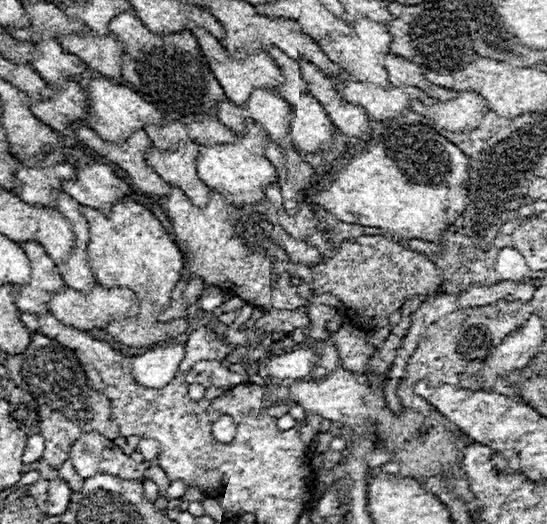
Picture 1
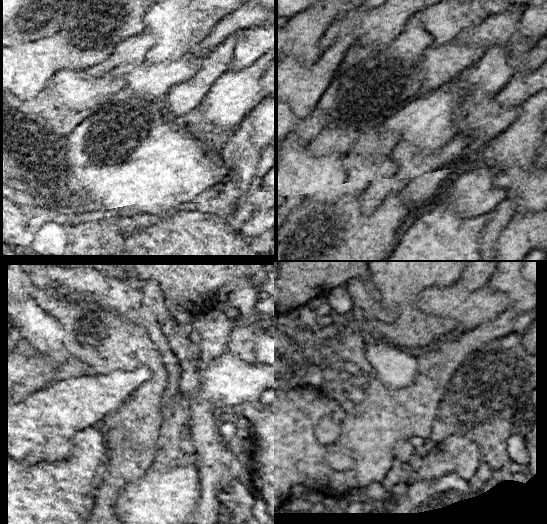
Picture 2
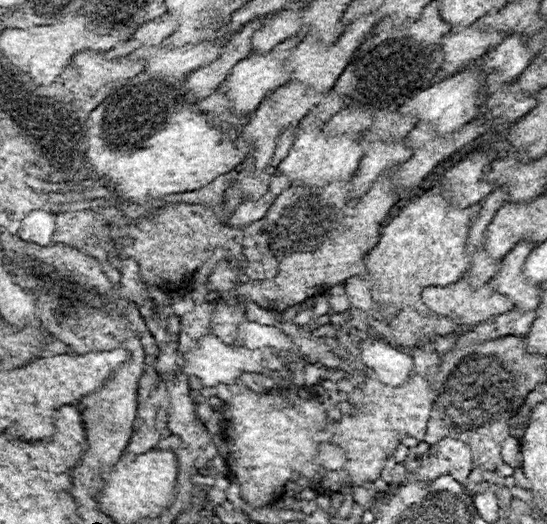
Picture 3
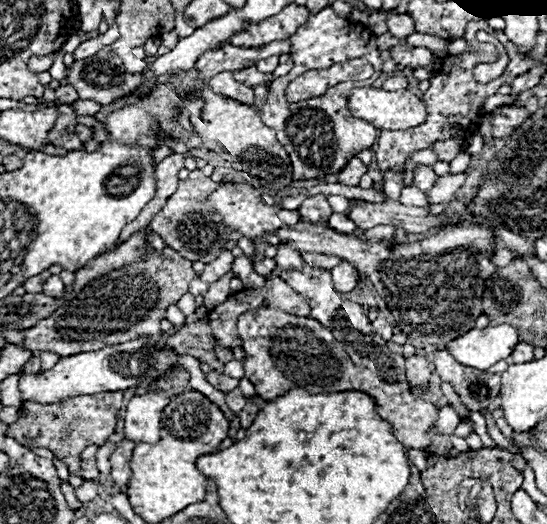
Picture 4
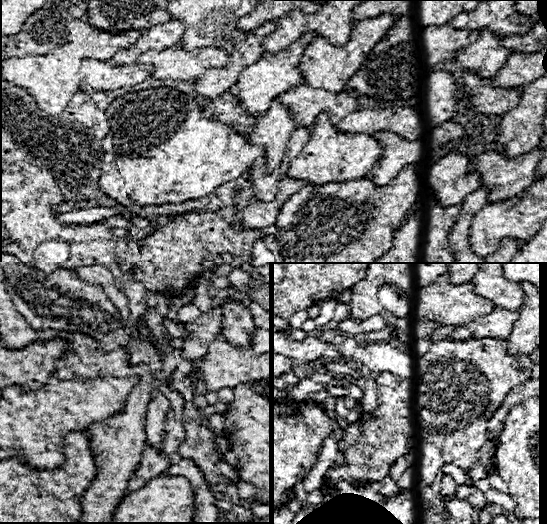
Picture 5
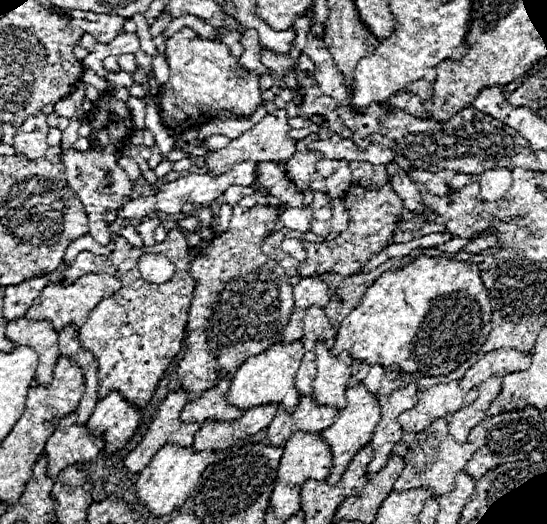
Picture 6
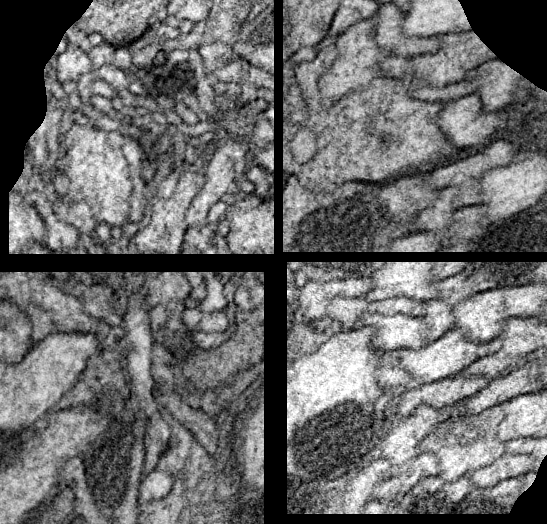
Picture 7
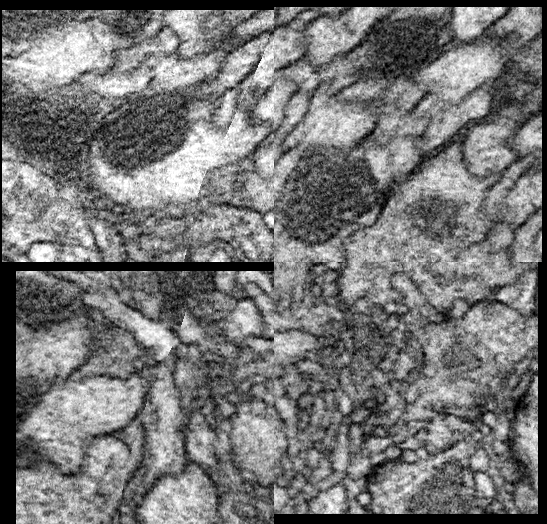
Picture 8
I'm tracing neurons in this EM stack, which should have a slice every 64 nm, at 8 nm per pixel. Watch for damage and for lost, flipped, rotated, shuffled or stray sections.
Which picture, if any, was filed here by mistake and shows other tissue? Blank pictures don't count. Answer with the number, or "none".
4

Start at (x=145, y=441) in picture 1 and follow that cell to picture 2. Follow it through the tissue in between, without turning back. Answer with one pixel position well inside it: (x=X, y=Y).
(x=405, y=451)

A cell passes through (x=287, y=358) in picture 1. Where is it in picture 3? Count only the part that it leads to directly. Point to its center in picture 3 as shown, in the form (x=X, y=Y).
(x=251, y=335)

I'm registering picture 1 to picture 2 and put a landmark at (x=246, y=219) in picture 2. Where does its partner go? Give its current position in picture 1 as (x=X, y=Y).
(x=312, y=244)

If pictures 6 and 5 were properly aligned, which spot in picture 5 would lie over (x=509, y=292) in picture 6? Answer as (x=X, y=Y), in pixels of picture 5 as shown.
(x=83, y=149)

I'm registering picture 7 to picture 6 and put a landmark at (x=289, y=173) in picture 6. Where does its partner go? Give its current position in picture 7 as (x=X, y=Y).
(x=171, y=282)

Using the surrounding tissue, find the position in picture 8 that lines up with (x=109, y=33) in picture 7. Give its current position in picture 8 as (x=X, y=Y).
(x=376, y=489)

